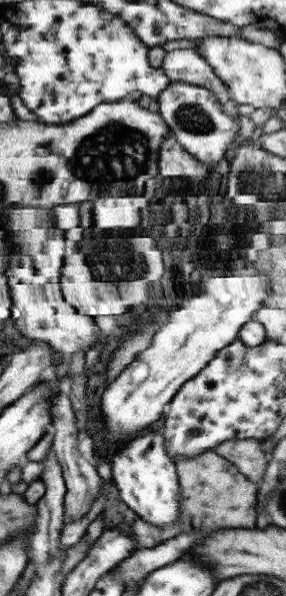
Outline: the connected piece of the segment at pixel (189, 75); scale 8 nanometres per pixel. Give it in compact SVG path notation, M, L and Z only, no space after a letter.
M176 49L170 51L161 66L172 82L184 81L193 85L205 86L218 94L224 104L226 113L238 118L240 113L236 109L236 99L228 95L228 89L218 78L212 65L194 49Z

